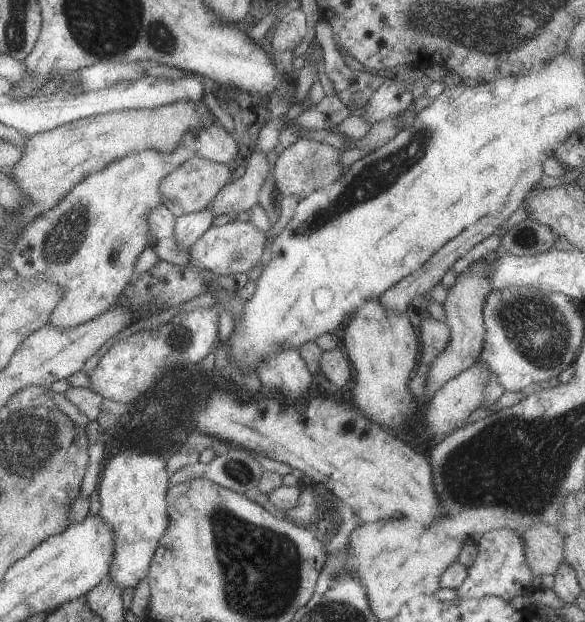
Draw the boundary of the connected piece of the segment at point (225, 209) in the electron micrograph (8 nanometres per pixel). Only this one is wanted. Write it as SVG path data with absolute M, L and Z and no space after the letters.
M254 150L247 159L246 169L239 179L228 183L209 203L213 217L228 214L234 216L240 211L248 211L258 201L258 191L270 171L266 154Z

